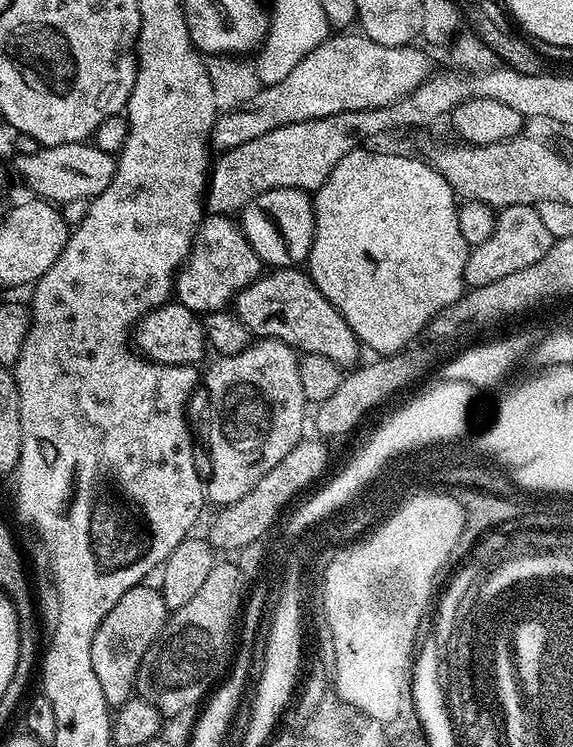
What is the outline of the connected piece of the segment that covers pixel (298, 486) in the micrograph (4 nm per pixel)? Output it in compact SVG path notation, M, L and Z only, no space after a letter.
M320 438L308 439L301 439L300 444L294 446L294 450L290 450L290 454L286 454L286 458L282 458L282 462L278 462L278 466L274 466L274 470L267 472L254 485L250 494L246 494L238 502L223 505L217 511L220 513L213 518L212 525L209 526L208 533L206 533L206 539L213 549L222 550L232 543L242 545L245 540L252 540L252 536L262 538L269 535L273 531L274 525L281 519L280 511L307 484L314 483L323 474L324 467L328 464L328 448L324 445L327 443Z

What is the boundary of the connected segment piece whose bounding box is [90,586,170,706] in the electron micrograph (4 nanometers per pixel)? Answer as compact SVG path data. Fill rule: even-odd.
M144 587L126 590L126 594L114 602L114 608L106 614L106 618L102 618L90 646L90 666L94 666L94 674L102 685L102 694L106 694L109 706L119 706L132 699L138 666L170 615L159 587Z

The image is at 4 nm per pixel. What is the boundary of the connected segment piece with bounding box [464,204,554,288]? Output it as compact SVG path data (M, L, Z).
M535 204L499 209L496 212L494 234L490 234L486 242L471 245L466 258L464 283L468 288L490 286L490 282L498 282L498 278L507 278L517 270L526 270L526 266L534 266L534 262L538 262L538 258L542 258L542 254L550 250L553 242L550 230L546 230Z

